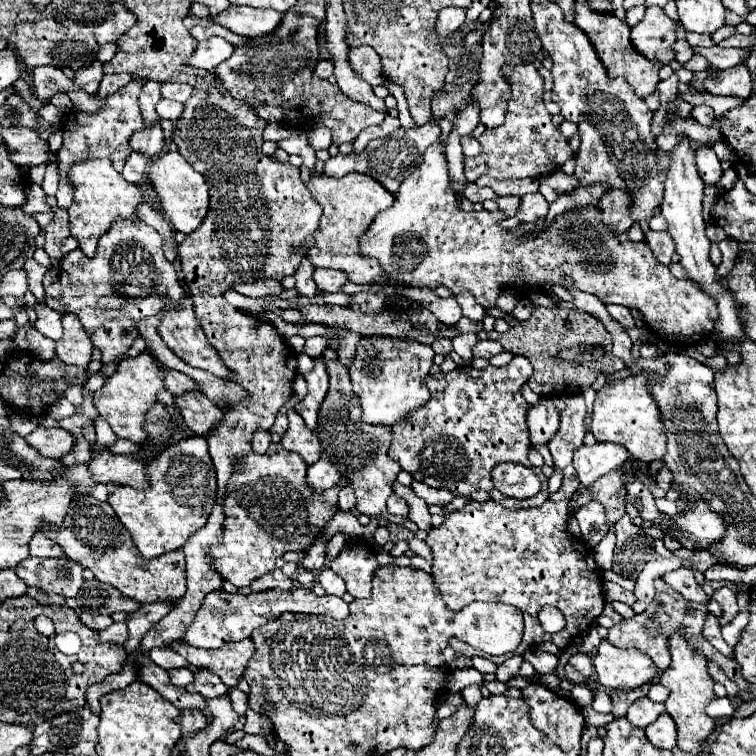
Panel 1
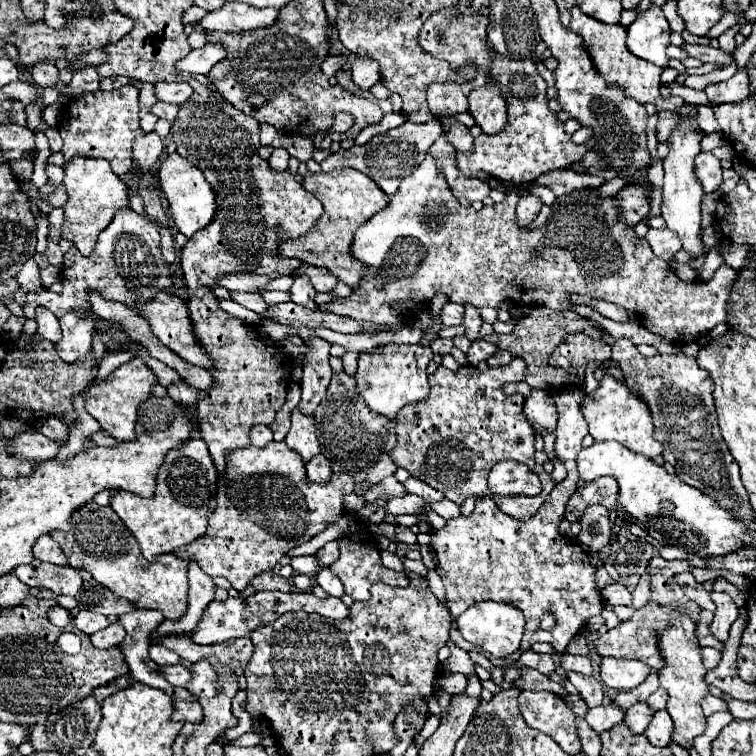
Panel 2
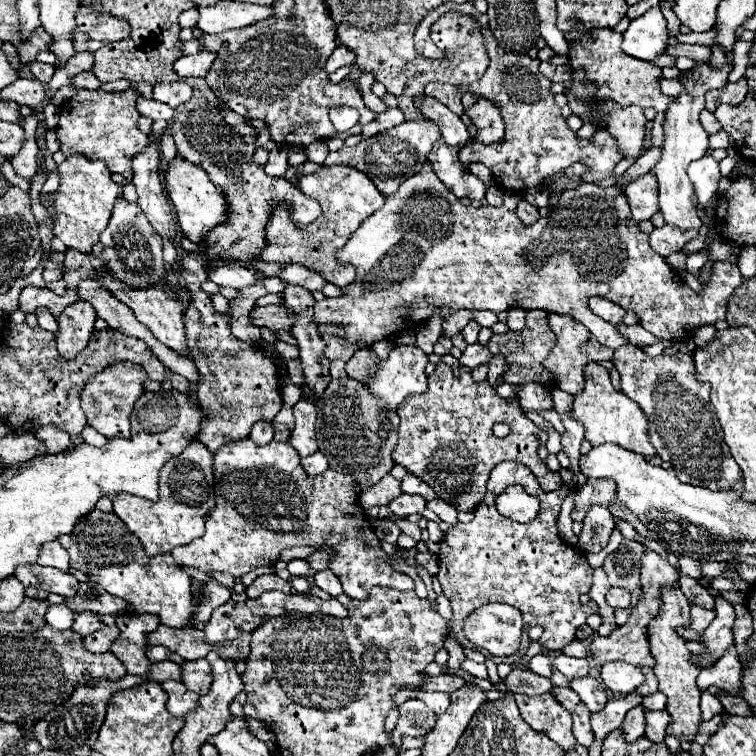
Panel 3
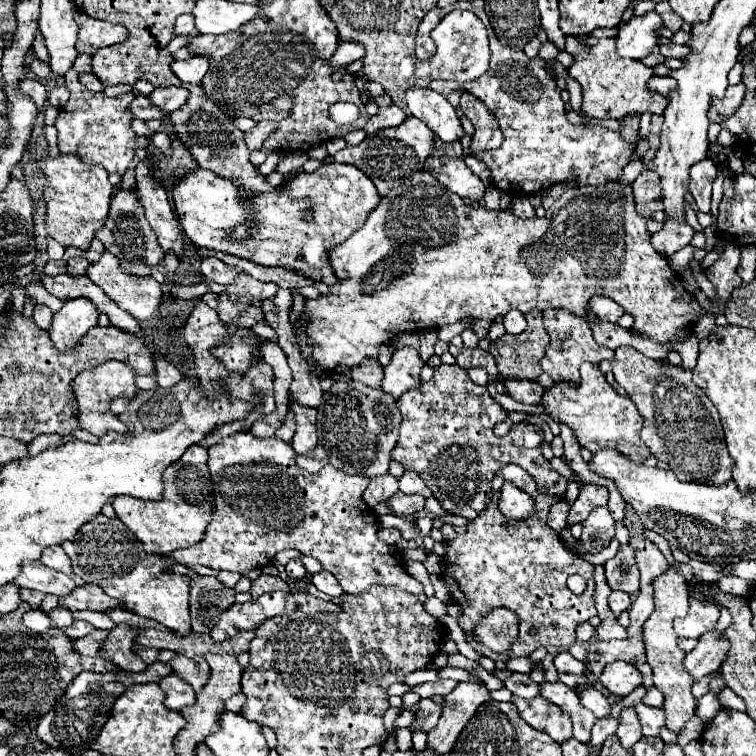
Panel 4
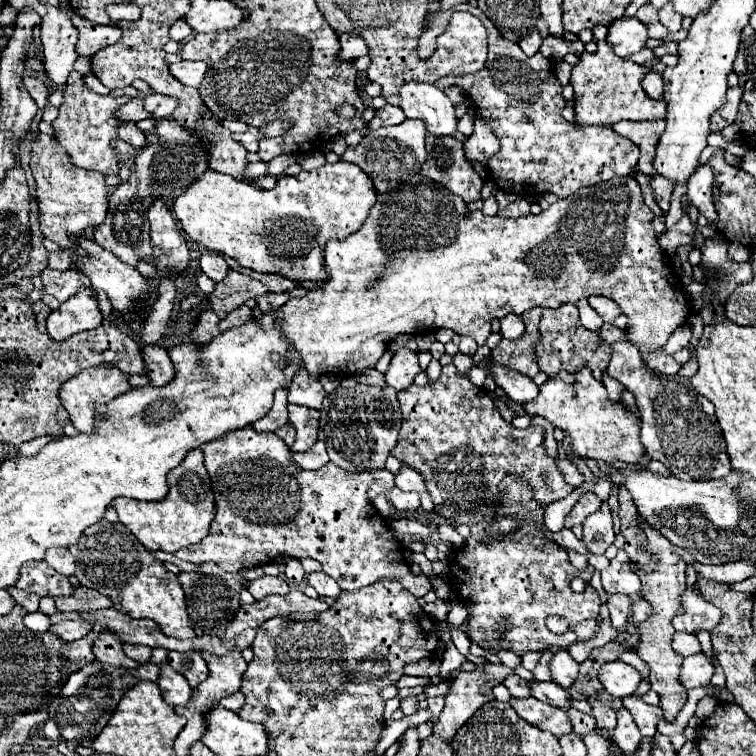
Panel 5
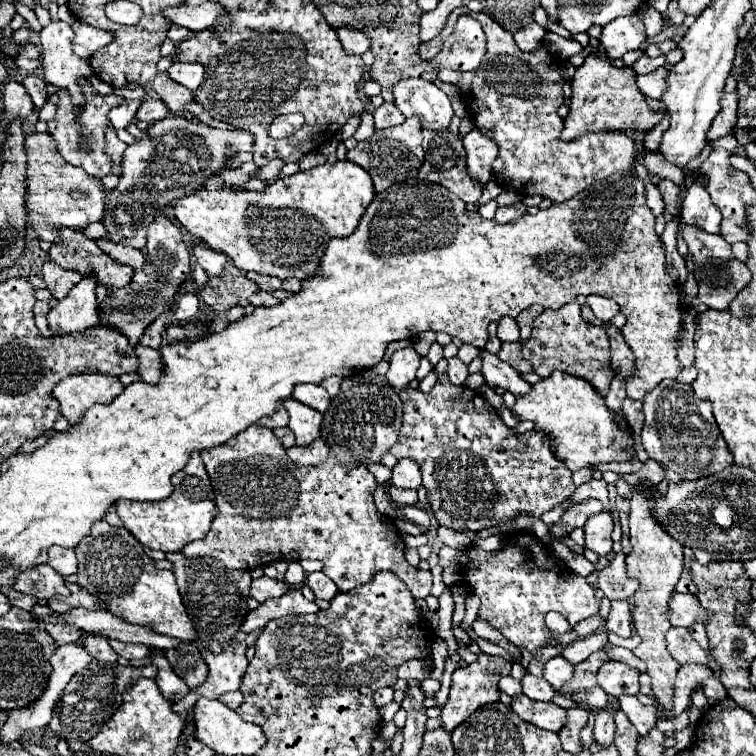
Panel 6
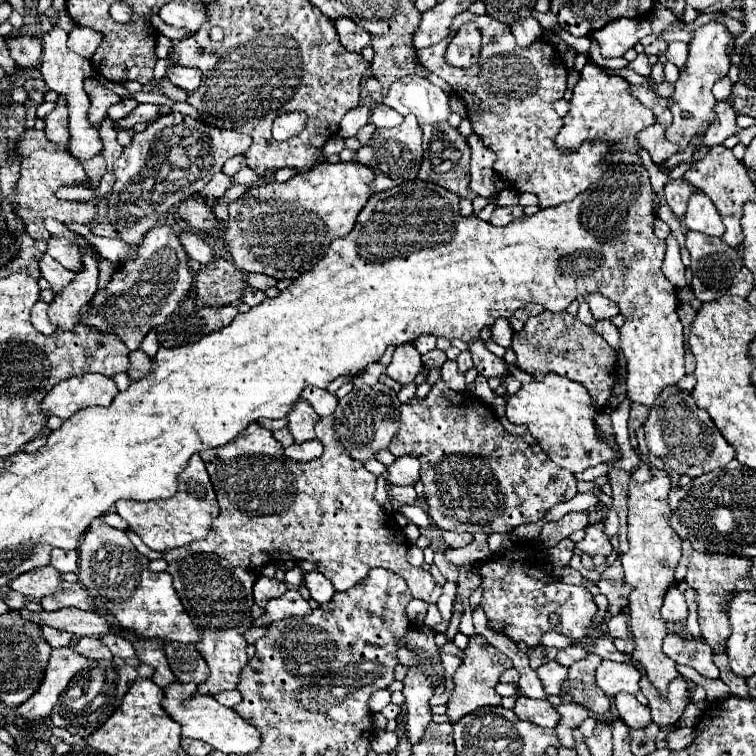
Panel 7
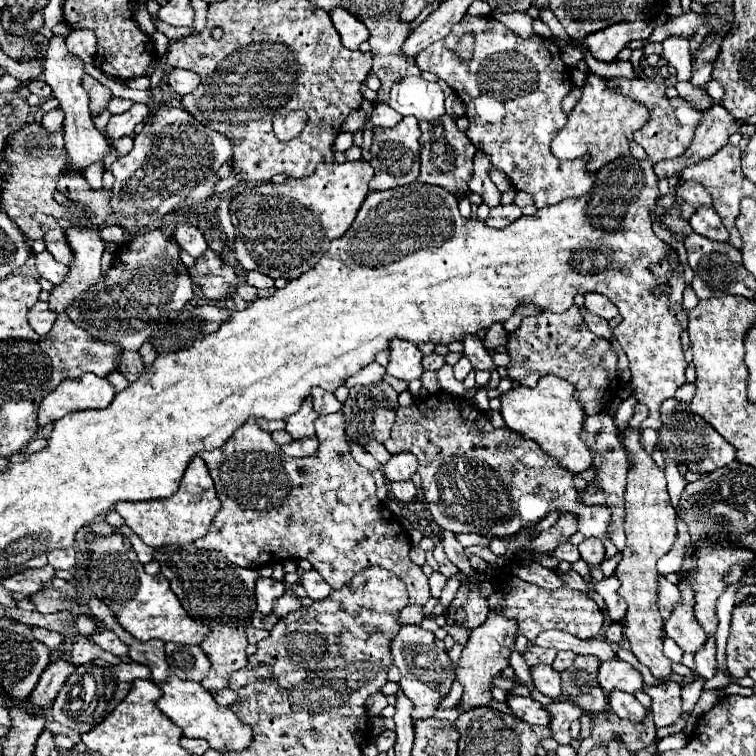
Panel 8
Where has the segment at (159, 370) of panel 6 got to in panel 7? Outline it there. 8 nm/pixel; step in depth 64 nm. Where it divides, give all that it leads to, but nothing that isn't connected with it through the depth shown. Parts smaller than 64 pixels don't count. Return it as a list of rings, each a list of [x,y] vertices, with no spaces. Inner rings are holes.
[[[134,350],[130,352],[130,370],[128,370],[132,380],[140,380],[148,374],[152,374],[152,358],[144,350]]]

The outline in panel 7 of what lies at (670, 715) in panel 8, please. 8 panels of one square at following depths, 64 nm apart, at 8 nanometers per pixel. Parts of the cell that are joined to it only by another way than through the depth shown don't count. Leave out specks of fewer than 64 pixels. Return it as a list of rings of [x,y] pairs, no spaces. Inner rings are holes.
[[[642,676],[642,680],[640,680],[640,690],[650,700],[648,706],[652,710],[652,720],[658,726],[674,724],[674,722],[680,720],[684,708],[688,706],[688,696],[686,696],[688,688],[690,688],[690,682],[684,676],[678,676],[668,686],[670,694],[668,696],[660,696],[646,676]]]

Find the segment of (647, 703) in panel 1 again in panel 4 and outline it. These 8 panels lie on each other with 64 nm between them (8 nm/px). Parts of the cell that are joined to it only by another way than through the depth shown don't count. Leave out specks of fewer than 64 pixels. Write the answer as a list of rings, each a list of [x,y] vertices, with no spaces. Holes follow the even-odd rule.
[[[626,708],[622,712],[616,736],[620,738],[624,748],[630,748],[632,744],[636,744],[642,738],[642,724],[640,724],[640,718],[638,718],[634,708]]]

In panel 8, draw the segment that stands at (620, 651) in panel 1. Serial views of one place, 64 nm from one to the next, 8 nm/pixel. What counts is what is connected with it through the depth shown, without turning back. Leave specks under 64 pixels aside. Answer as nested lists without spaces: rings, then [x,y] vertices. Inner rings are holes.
[[[608,660],[608,662],[602,662],[598,668],[598,684],[606,694],[614,690],[634,694],[642,690],[642,674],[628,662]]]

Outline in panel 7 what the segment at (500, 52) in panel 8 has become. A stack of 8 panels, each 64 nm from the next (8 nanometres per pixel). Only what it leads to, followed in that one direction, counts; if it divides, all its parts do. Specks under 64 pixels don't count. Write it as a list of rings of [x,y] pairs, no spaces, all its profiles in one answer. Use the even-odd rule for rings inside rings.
[[[468,10],[454,16],[450,36],[438,44],[420,48],[418,62],[432,74],[446,80],[452,90],[462,96],[474,132],[486,146],[492,146],[498,156],[494,162],[496,174],[500,174],[512,190],[520,194],[536,194],[540,198],[540,208],[558,206],[584,192],[612,168],[612,164],[604,160],[608,150],[612,150],[612,144],[606,144],[606,140],[586,140],[578,150],[560,150],[554,144],[554,138],[562,128],[562,118],[556,114],[552,104],[564,96],[568,72],[560,54],[546,40],[536,40],[532,46],[520,48],[506,24]],[[468,20],[476,22],[482,32],[480,64],[460,70],[448,66],[444,62],[444,50],[436,48],[440,48],[440,44],[448,44],[450,36],[456,34],[456,28]]]

